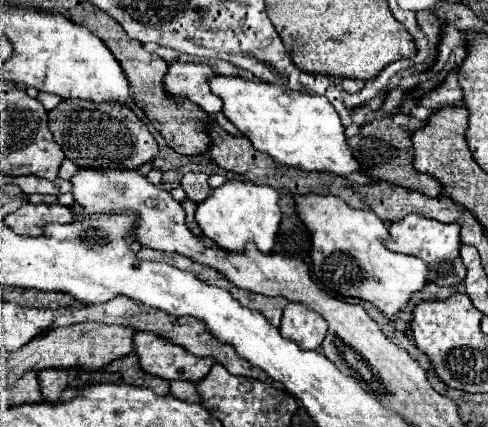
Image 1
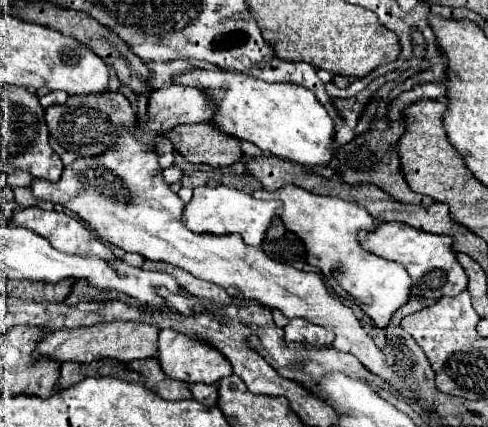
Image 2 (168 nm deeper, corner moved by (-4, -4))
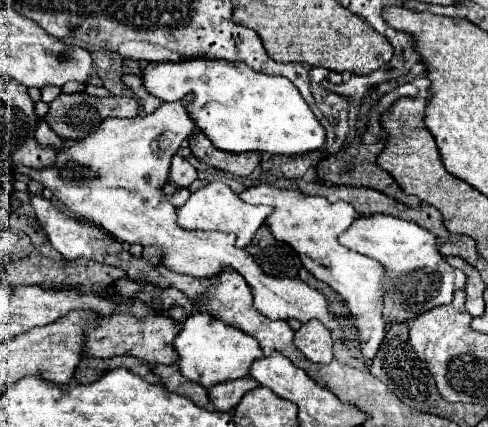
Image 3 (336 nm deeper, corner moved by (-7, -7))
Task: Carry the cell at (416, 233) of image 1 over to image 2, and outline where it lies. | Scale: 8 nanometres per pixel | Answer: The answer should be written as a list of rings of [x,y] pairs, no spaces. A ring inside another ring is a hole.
[[[380,223],[374,231],[360,231],[358,233],[360,247],[374,255],[380,255],[388,261],[396,261],[408,269],[414,285],[410,289],[412,297],[422,297],[424,301],[438,301],[444,295],[458,295],[466,289],[468,277],[466,271],[456,261],[452,251],[452,237],[448,235],[434,235],[412,229],[404,223]]]

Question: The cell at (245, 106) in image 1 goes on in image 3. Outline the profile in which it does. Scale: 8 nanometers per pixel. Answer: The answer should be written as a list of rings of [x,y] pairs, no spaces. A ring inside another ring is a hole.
[[[195,58],[149,64],[143,70],[143,84],[147,92],[163,102],[181,100],[193,92],[195,100],[189,104],[189,114],[219,150],[233,154],[257,150],[273,156],[303,156],[325,144],[325,128],[295,84],[283,76],[267,76],[245,64]]]

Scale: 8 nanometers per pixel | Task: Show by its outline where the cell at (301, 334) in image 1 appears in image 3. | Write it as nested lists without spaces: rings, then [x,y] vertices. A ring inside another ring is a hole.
[[[311,320],[305,322],[293,338],[295,346],[311,360],[311,362],[319,362],[319,364],[329,364],[333,360],[333,340],[331,340],[331,332],[319,322],[319,320]]]

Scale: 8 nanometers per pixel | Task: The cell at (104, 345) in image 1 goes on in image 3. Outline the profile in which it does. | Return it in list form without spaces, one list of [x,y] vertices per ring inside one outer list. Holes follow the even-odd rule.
[[[113,314],[103,316],[97,320],[97,328],[87,330],[83,334],[83,356],[93,358],[111,358],[111,356],[135,356],[149,366],[155,364],[173,364],[177,362],[175,350],[171,348],[171,340],[177,336],[181,324],[167,320],[167,316],[145,316],[141,320],[133,318],[131,314]]]

